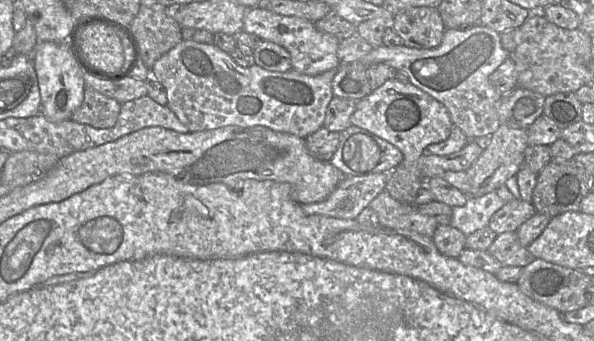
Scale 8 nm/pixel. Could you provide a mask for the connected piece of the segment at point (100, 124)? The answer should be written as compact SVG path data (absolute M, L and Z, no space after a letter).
M85 86L83 102L73 112L70 120L98 129L111 128L117 122L120 107L121 104L114 98Z

